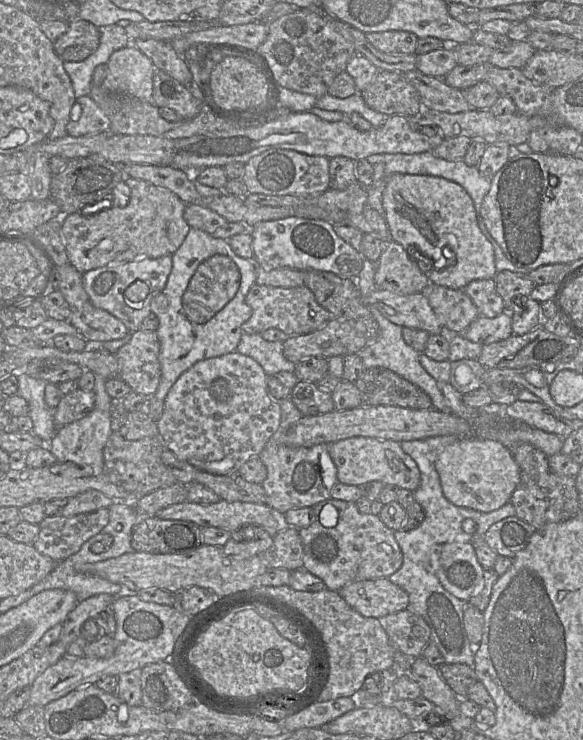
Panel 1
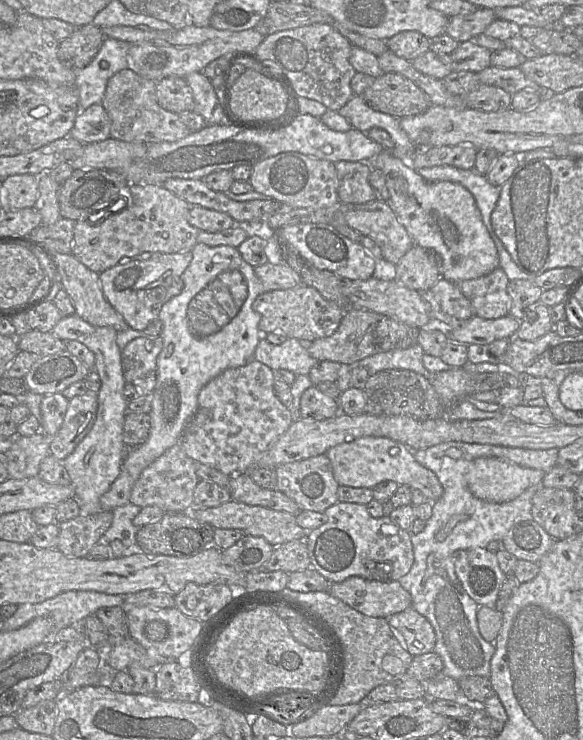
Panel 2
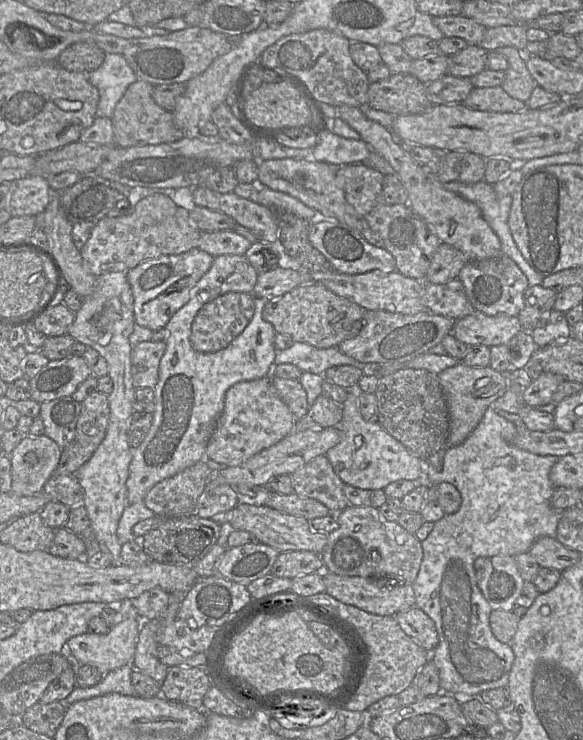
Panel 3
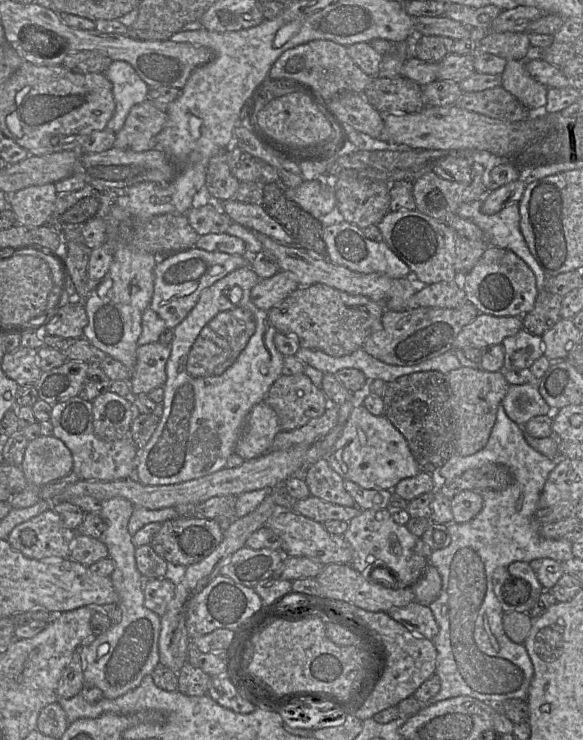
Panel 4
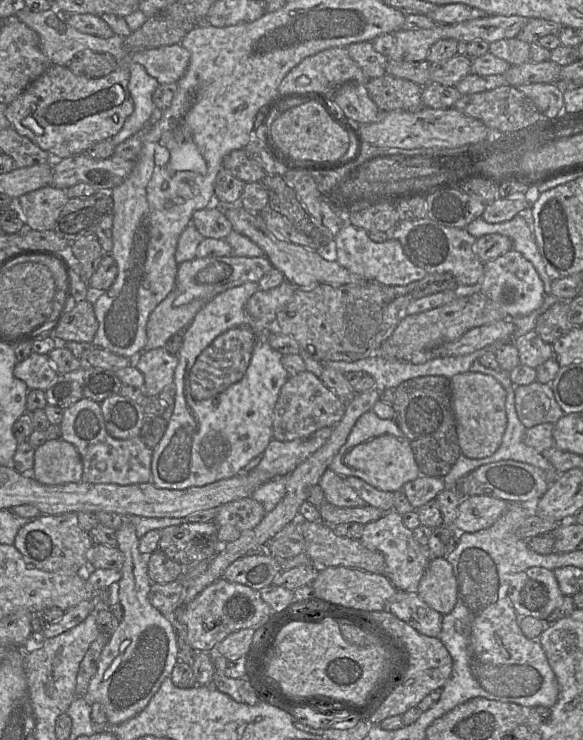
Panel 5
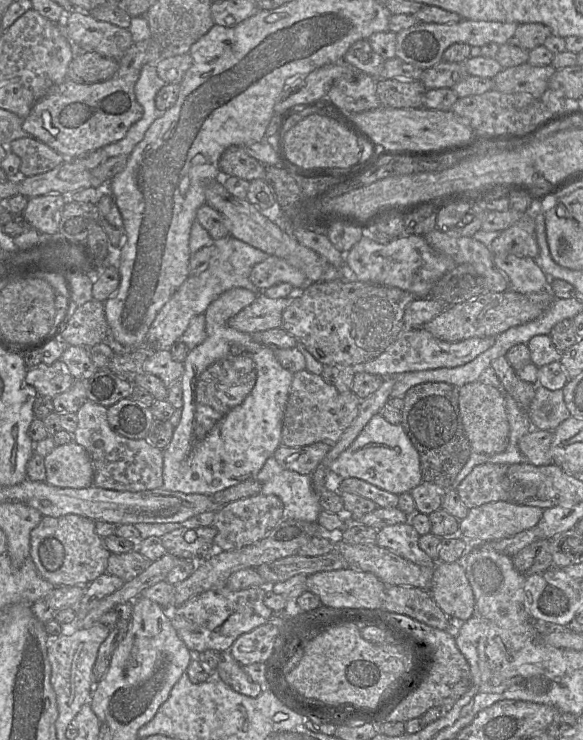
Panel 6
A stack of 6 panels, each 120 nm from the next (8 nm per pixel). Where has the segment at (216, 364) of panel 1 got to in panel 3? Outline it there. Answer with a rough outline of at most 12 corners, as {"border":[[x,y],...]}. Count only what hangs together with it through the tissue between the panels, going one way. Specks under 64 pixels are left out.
{"border":[[272,374],[240,381],[205,459],[239,466],[294,431]]}

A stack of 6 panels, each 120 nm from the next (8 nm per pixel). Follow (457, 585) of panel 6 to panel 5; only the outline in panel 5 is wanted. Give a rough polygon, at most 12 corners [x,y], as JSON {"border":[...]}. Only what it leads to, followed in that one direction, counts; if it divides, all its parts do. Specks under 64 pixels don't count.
{"border":[[432,557],[416,592],[432,609],[450,613],[457,582],[445,557]]}

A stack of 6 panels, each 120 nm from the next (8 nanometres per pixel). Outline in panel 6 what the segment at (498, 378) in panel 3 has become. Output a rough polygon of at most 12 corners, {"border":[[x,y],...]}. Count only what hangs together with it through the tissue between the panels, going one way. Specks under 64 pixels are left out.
{"border":[[478,380],[459,388],[472,452],[509,441],[505,397]]}

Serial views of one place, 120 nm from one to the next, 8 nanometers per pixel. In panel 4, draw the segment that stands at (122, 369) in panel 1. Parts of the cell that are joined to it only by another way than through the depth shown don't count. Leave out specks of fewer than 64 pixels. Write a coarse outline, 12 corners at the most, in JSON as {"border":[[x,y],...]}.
{"border":[[171,345],[139,346],[130,385],[133,396],[163,387]]}

